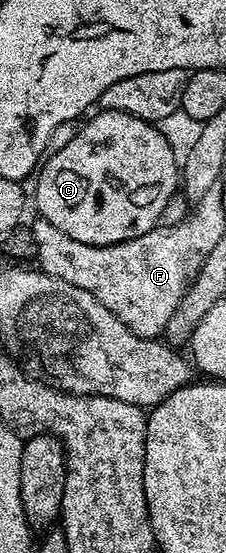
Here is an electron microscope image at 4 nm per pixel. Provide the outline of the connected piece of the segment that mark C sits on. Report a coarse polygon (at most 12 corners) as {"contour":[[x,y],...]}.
{"contour":[[99,110],[41,164],[37,214],[103,247],[180,187],[164,133]]}

